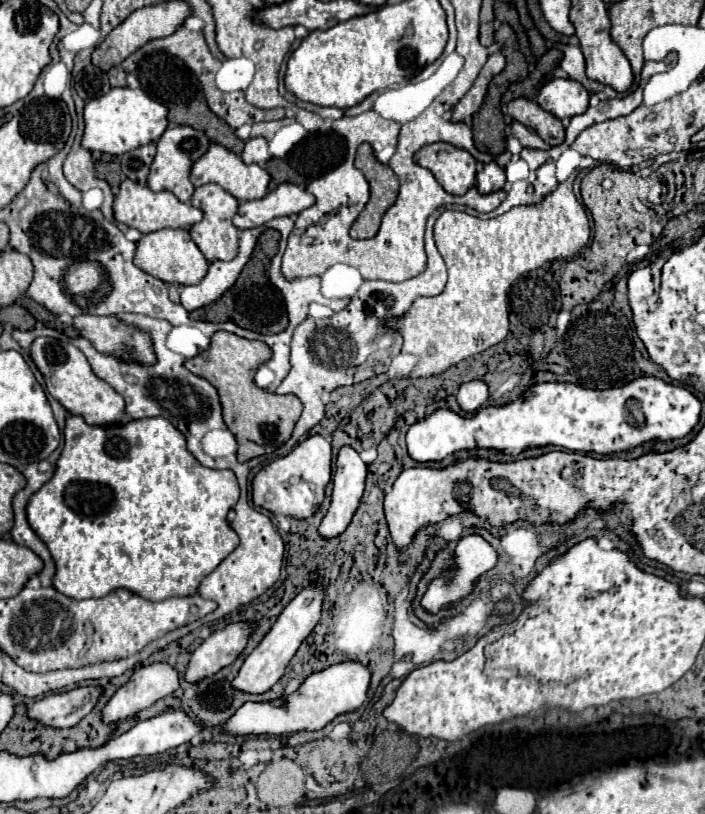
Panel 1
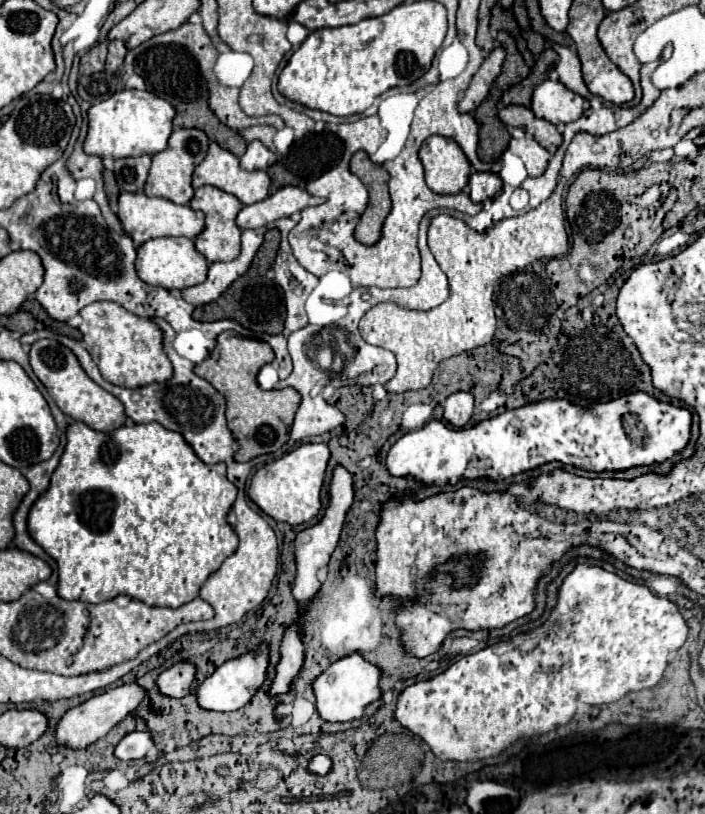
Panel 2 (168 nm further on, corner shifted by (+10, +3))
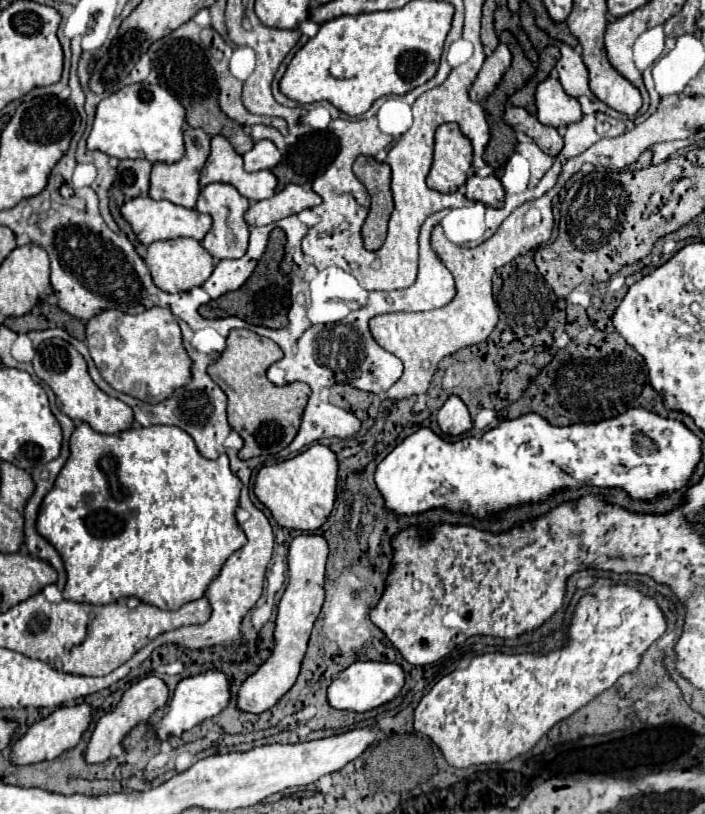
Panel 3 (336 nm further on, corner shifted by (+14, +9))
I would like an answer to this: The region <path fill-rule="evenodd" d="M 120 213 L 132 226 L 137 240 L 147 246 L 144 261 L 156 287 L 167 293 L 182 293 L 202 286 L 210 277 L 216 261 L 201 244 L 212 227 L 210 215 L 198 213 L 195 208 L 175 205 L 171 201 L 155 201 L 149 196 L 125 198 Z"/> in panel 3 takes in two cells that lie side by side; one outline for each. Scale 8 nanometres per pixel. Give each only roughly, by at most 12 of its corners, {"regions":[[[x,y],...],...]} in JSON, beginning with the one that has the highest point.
{"regions":[[[149,196],[125,198],[120,213],[146,246],[202,242],[210,215]],[[192,238],[147,246],[154,285],[189,291],[210,277],[215,260]]]}

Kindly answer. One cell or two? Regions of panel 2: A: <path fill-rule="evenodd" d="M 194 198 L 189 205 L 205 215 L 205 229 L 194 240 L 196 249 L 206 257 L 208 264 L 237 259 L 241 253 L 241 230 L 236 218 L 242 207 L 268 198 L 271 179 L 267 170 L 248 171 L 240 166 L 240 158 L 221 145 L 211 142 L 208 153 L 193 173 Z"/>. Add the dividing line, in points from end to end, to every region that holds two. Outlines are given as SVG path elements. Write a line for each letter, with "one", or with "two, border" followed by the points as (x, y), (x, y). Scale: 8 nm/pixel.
A: two, border (195, 189), (203, 184), (217, 186), (233, 194), (244, 206)

